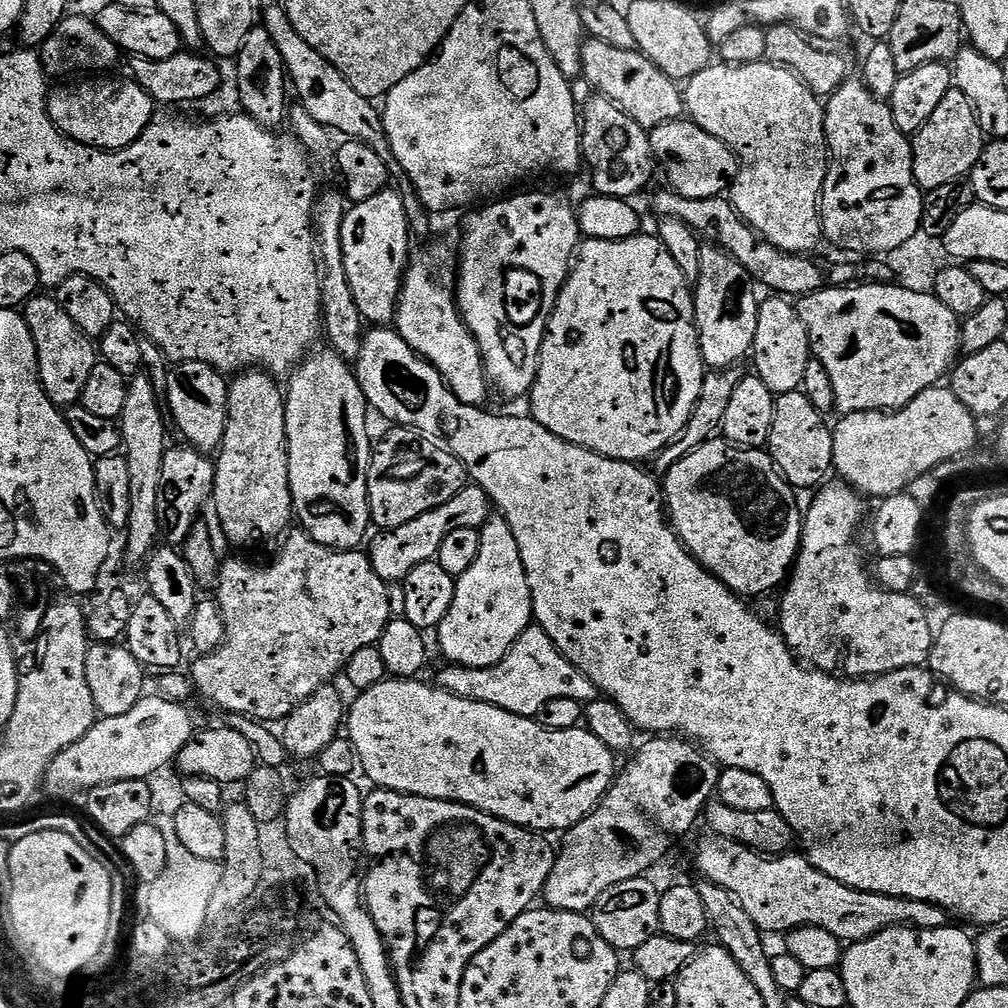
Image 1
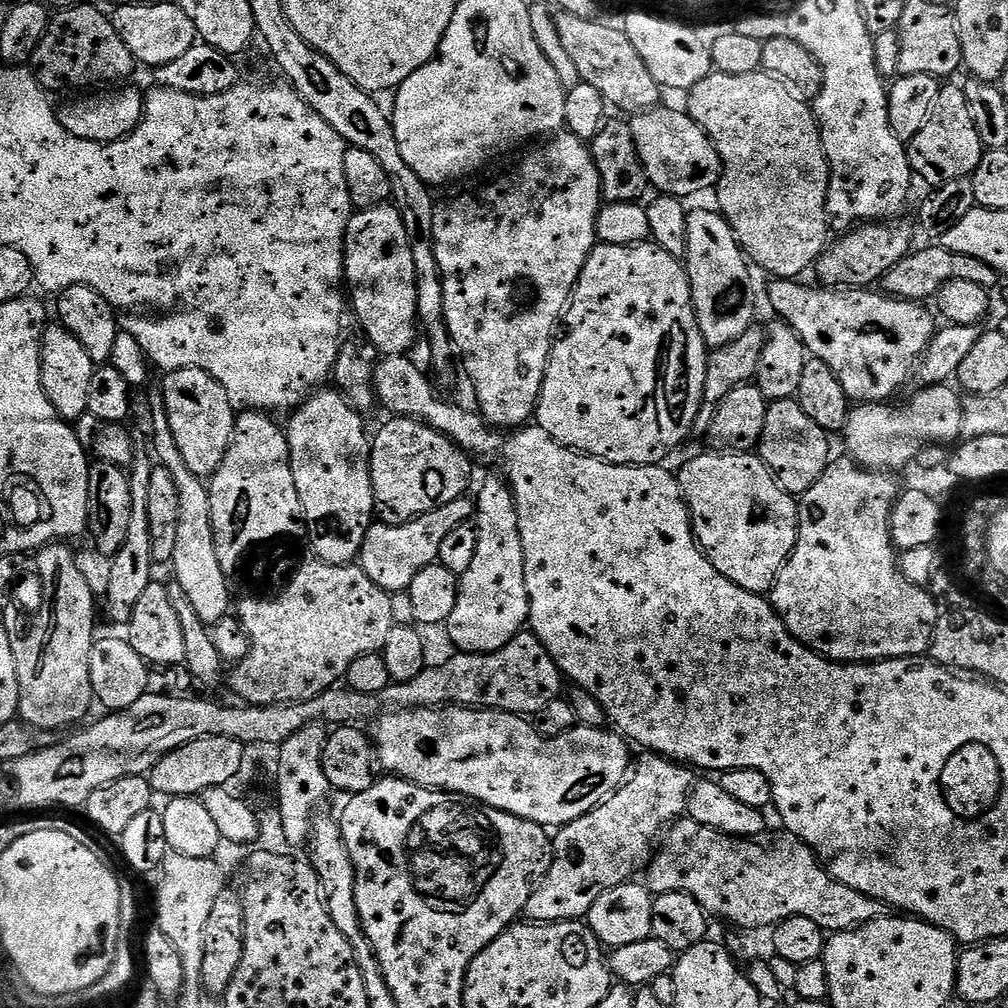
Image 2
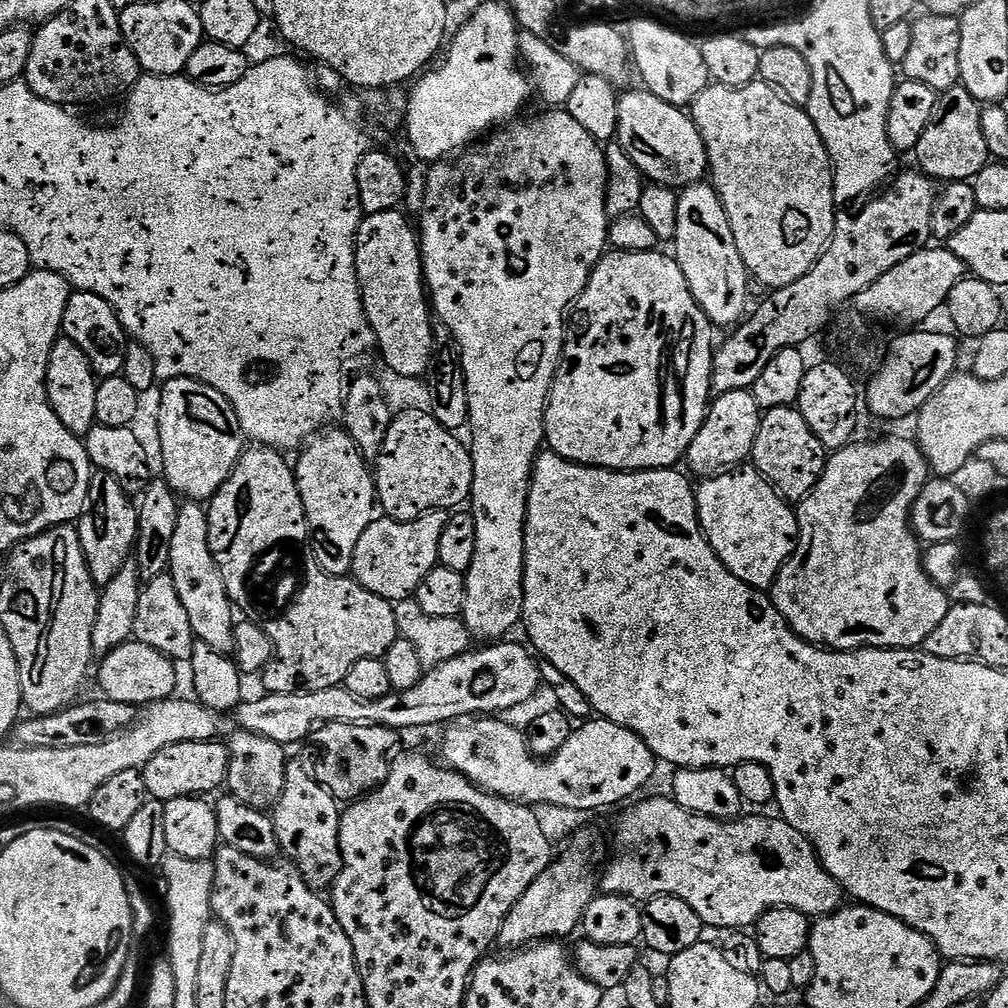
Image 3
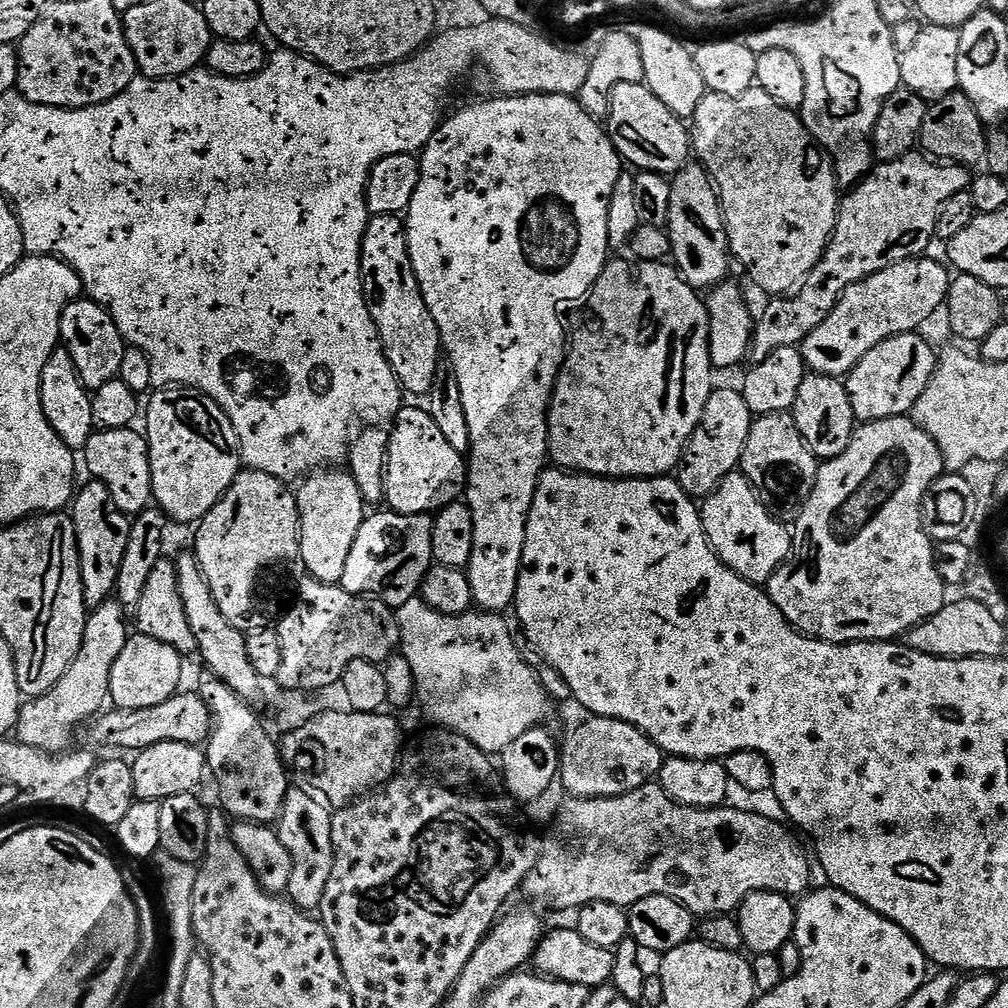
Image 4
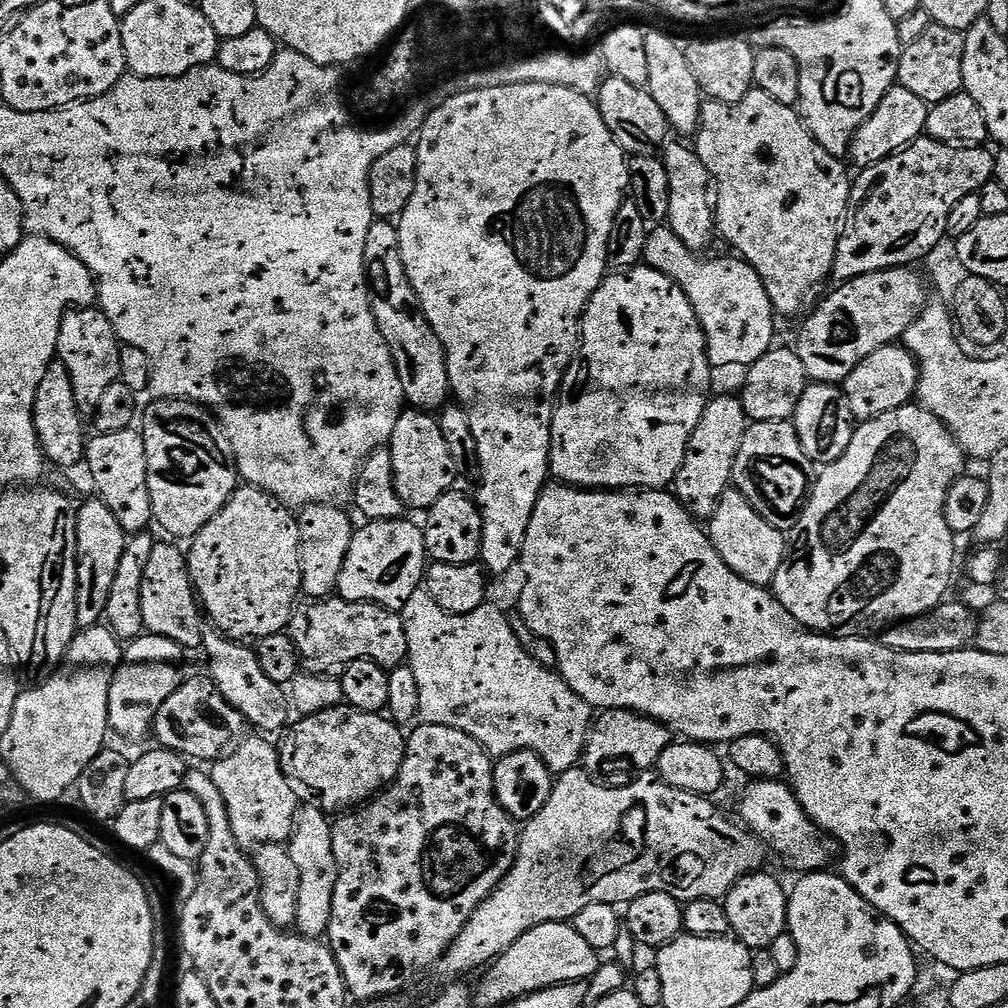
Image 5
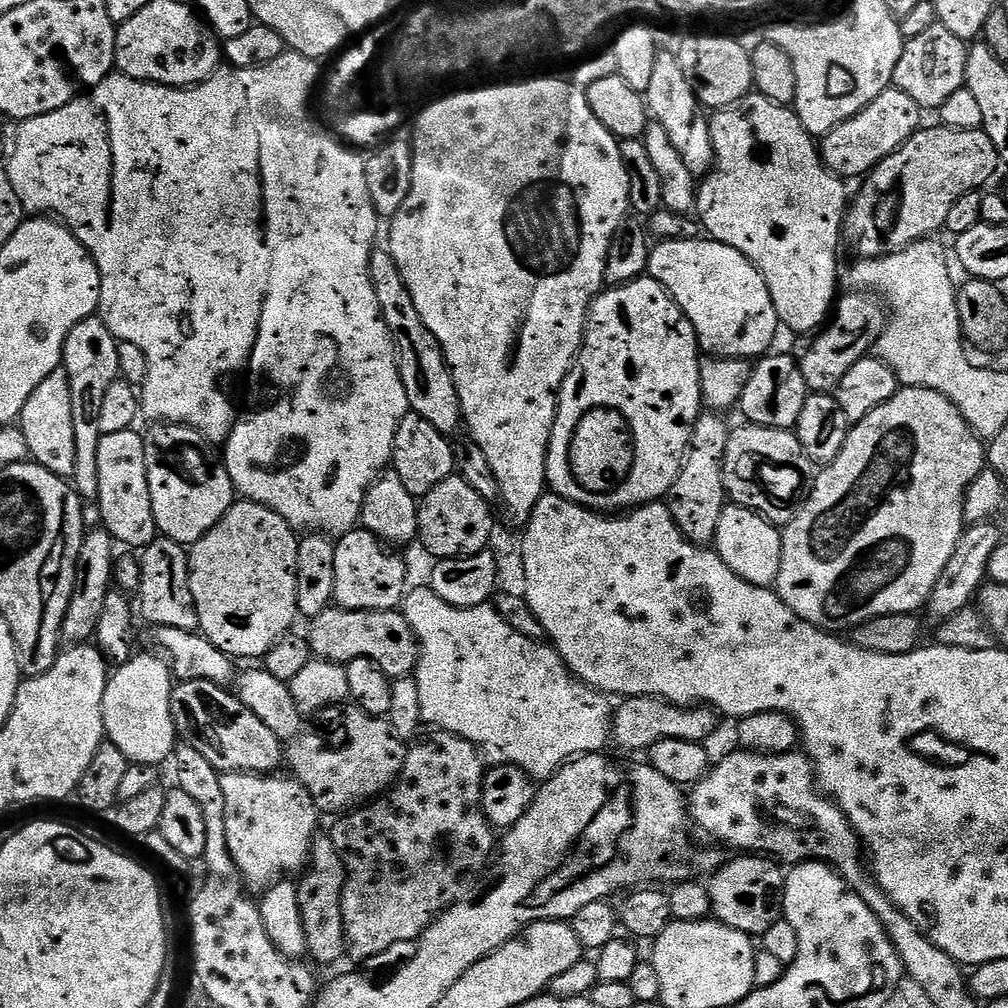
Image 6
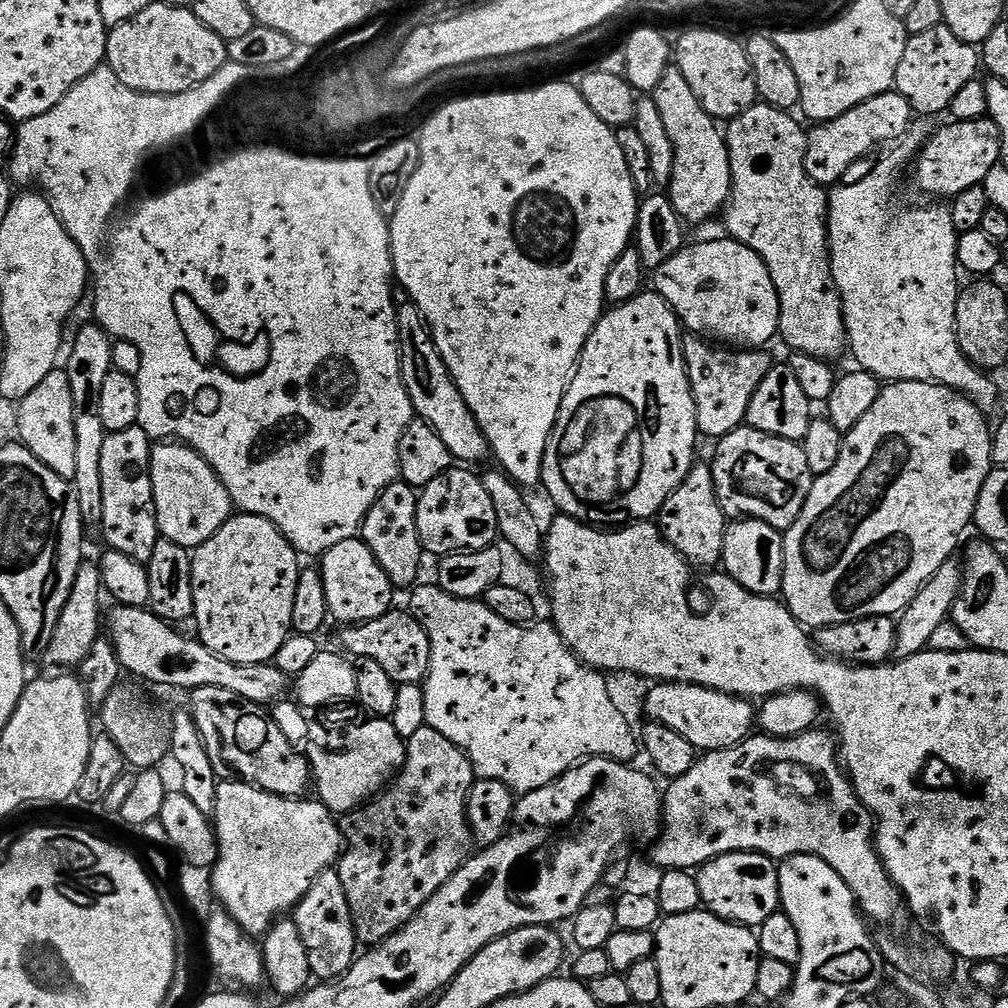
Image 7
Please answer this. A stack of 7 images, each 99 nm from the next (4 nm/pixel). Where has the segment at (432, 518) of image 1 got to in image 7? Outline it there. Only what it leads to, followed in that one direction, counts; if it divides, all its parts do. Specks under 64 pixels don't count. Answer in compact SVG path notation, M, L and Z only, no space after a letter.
M353 538L330 546L330 550L319 557L318 570L322 574L322 584L326 586L328 615L340 626L365 624L386 615L393 607L394 589L390 578L386 578L386 570L378 566L378 558L370 554L370 546L366 546L363 539Z

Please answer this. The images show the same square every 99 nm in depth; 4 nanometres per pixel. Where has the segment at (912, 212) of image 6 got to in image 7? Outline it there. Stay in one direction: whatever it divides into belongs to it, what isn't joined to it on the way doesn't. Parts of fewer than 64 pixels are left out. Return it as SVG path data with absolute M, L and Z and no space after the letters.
M990 119L982 120L952 120L945 128L933 131L920 149L920 155L914 161L916 168L916 184L924 192L932 196L951 198L962 194L962 190L970 190L982 184L986 174L1000 164L1000 131Z

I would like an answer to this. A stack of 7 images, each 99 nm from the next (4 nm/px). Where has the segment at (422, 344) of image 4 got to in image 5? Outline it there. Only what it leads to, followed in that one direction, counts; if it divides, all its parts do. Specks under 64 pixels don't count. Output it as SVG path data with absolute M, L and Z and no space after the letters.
M373 219L370 234L366 234L364 275L368 278L374 322L378 322L378 330L390 346L405 401L413 409L439 413L450 400L448 356L438 334L434 334L426 314L420 309L420 299L414 294L414 286L410 286L410 278L406 278L406 266L402 266L400 257L400 230L393 221Z

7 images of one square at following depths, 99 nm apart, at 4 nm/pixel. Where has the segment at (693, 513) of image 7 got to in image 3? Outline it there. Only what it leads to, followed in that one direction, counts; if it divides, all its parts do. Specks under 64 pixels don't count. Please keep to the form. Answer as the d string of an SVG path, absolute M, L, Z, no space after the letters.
M734 390L716 396L708 405L708 413L698 434L694 434L694 442L690 442L688 447L687 471L693 477L707 478L743 465L752 455L752 447L758 438L761 415L762 410L752 397L751 391Z

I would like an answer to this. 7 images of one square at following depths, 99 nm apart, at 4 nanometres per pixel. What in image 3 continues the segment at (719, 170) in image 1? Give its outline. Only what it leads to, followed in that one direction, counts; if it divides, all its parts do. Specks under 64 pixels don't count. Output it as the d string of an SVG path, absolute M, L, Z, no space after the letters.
M647 90L623 93L618 102L618 126L615 139L634 158L638 170L651 183L683 190L699 184L709 175L708 151L698 134L698 126L684 108L662 102Z

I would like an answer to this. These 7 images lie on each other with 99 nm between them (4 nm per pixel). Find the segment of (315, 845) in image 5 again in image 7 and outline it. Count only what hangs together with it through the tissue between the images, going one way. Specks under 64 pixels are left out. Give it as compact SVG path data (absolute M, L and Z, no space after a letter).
M335 867L327 868L314 878L314 886L310 886L310 890L306 890L303 898L296 903L294 919L306 946L306 958L310 958L313 977L320 982L339 980L357 959L358 941L350 906L346 902L346 890L342 890L342 878Z

